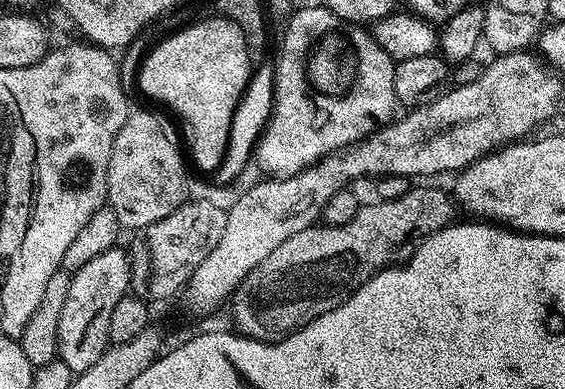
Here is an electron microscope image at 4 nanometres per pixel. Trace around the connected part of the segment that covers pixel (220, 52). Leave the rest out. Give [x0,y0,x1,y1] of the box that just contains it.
[139,17,253,172]

